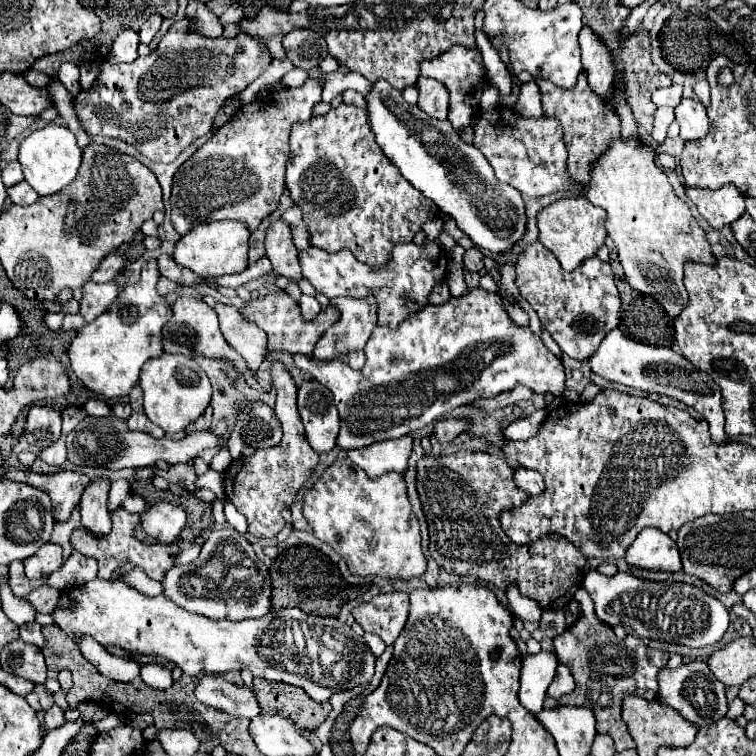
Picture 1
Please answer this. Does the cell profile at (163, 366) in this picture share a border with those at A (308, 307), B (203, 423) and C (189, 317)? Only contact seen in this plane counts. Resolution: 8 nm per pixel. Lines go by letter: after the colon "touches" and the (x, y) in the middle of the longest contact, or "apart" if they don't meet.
A: apart
B: touches (198, 418)
C: touches (181, 354)

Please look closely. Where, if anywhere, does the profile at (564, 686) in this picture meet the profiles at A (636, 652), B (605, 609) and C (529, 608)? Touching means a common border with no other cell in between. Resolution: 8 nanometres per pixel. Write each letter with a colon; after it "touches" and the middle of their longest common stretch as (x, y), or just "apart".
A: touches (572, 677)
B: apart
C: apart

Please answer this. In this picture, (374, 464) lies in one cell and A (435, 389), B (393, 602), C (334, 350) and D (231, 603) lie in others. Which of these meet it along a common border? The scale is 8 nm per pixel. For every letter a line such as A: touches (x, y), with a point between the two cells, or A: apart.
A: touches (378, 441)
B: apart
C: apart
D: apart

